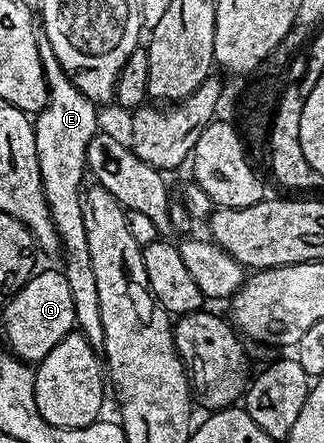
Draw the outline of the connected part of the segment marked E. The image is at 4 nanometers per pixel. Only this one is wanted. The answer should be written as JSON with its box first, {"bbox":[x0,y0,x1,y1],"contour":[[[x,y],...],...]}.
{"bbox":[34,35,104,351],"contour":[[[43,35],[38,36],[38,55],[42,59],[48,84],[46,107],[34,117],[42,187],[46,195],[46,203],[50,207],[50,215],[54,219],[54,227],[60,236],[60,249],[62,254],[64,253],[62,271],[66,275],[66,283],[70,283],[70,295],[74,299],[76,329],[83,333],[93,349],[100,351],[104,348],[102,311],[98,308],[98,283],[94,280],[90,245],[86,243],[82,200],[84,177],[86,179],[87,145],[98,132],[96,126],[98,106],[95,101],[86,99],[86,95],[78,91],[78,87],[74,87],[74,83],[62,71],[62,63],[58,63],[58,55],[54,55],[54,47],[50,47],[50,43]]]}

